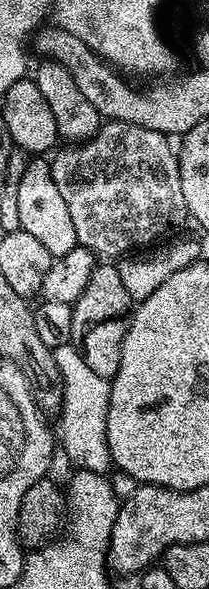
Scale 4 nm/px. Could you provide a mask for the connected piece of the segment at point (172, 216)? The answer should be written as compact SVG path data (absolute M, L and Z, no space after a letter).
M108 121L91 139L65 146L65 151L57 150L51 156L54 185L58 185L62 198L66 201L66 210L73 221L79 246L92 251L96 257L124 257L137 249L151 248L157 241L171 236L175 227L189 222L186 197L182 197L180 160L173 144L171 147L168 143L171 143L169 136L160 131Z

